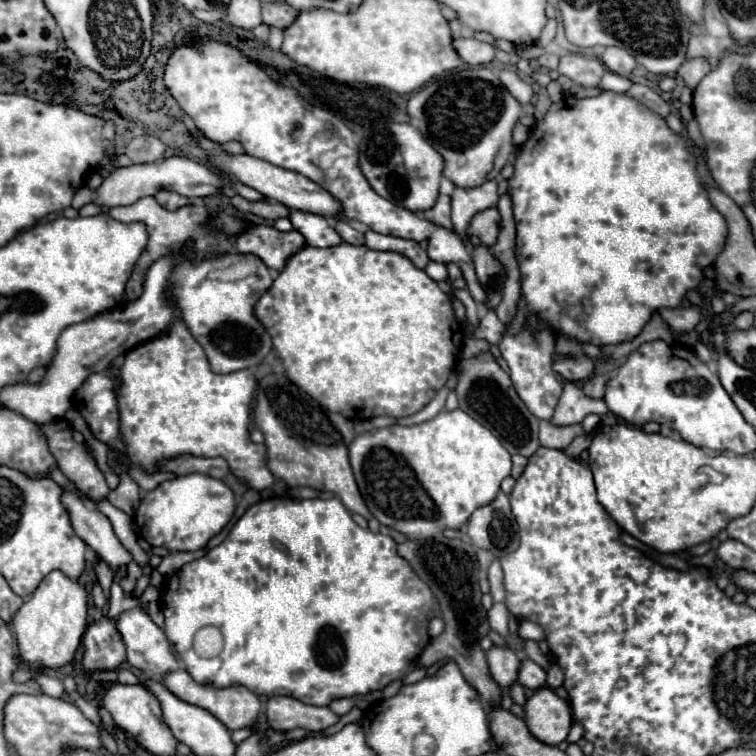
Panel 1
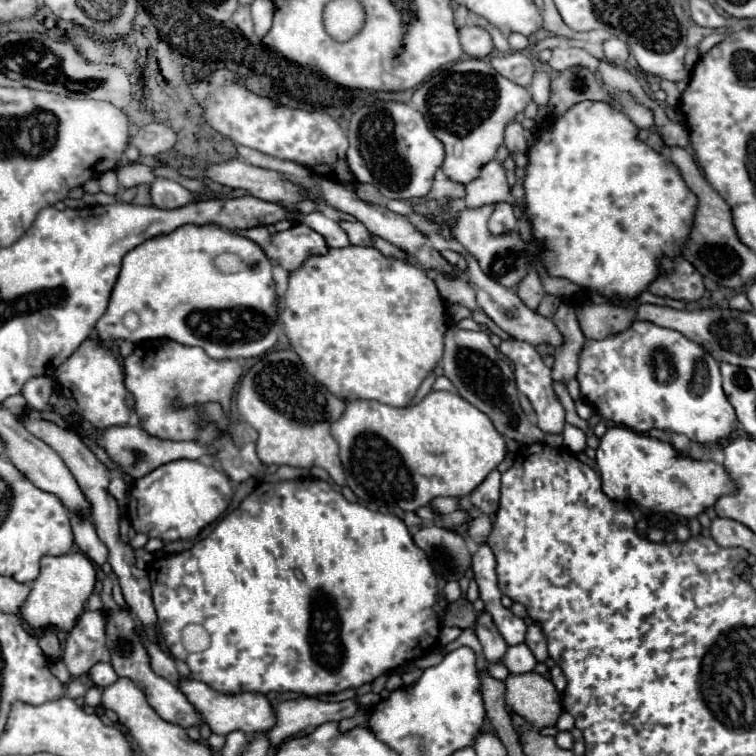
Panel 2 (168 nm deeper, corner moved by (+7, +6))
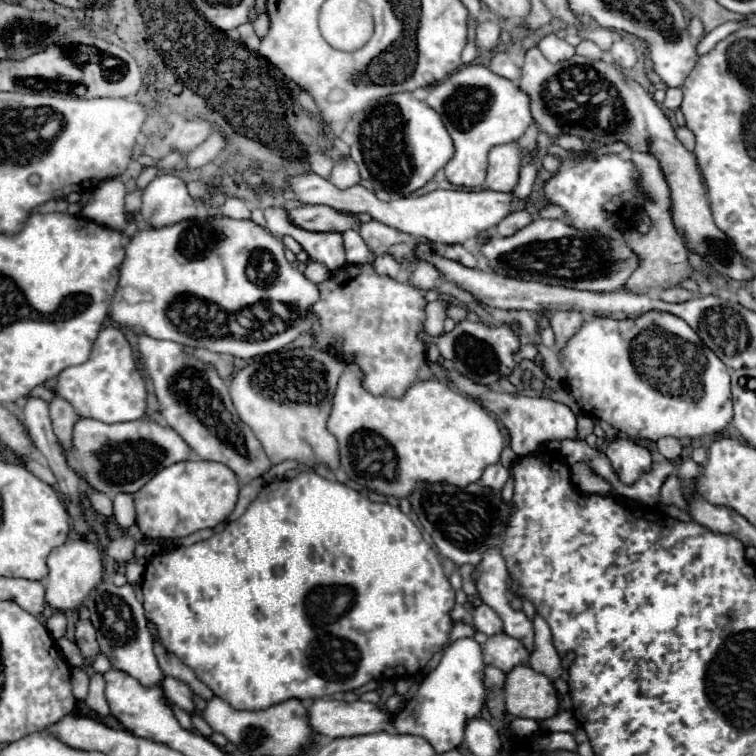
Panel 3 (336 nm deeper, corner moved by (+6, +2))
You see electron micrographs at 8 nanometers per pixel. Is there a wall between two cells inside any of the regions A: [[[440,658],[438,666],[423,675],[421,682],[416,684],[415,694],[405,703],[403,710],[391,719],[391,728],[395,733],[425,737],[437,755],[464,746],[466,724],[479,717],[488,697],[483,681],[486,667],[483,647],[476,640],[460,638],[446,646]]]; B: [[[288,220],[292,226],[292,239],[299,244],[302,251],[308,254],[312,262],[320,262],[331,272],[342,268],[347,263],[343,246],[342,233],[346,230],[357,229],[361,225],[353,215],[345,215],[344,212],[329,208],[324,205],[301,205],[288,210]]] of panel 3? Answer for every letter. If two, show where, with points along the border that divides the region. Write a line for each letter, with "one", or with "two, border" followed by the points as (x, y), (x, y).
A: one
B: two, border (294, 226), (296, 225), (309, 231), (339, 231), (341, 233)

